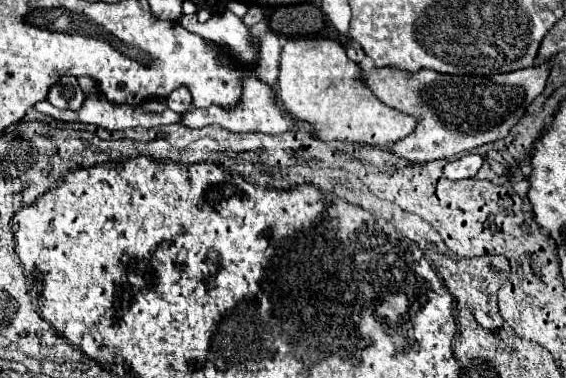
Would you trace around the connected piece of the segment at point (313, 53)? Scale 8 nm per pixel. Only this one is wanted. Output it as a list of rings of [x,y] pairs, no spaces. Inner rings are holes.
[[[290,37],[281,51],[279,99],[287,113],[311,127],[311,135],[321,141],[347,141],[387,149],[411,135],[419,119],[383,105],[365,85],[363,71],[345,55],[337,40]]]

